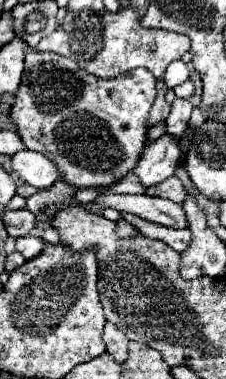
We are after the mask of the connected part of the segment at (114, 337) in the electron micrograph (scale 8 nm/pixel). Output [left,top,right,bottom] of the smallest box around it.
[103,323,129,363]

